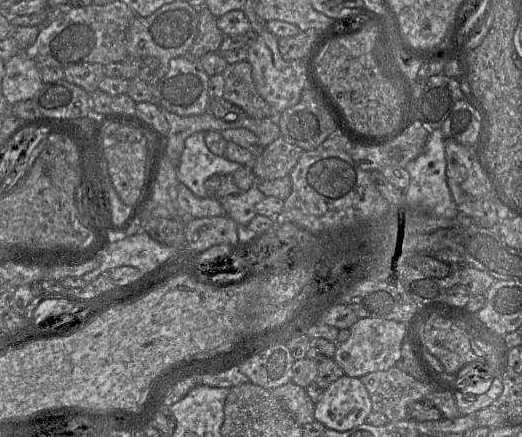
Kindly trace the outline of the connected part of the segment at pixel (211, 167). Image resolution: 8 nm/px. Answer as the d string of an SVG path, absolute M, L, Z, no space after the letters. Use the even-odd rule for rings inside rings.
M196 132L185 140L176 168L178 180L199 198L207 198L204 182L210 176L233 174L243 166L224 156L214 155L208 149L204 137L205 132Z

